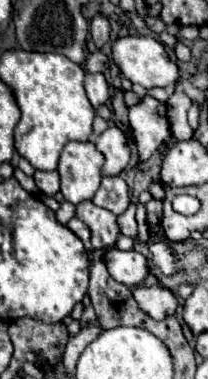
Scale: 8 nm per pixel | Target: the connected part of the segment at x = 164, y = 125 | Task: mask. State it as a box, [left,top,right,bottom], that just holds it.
[130,95,170,161]

